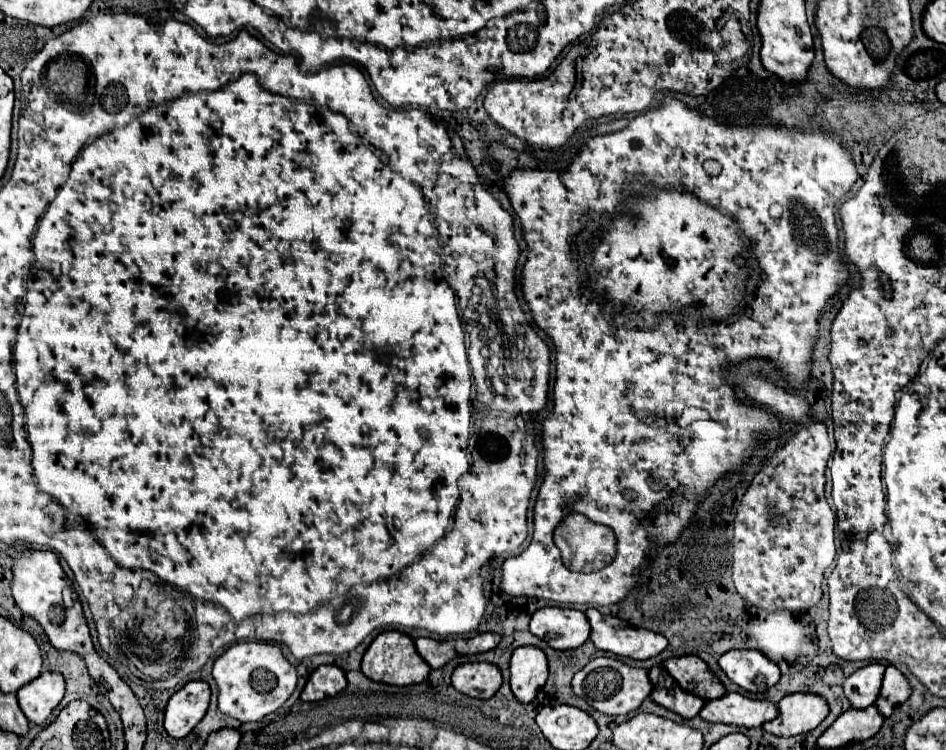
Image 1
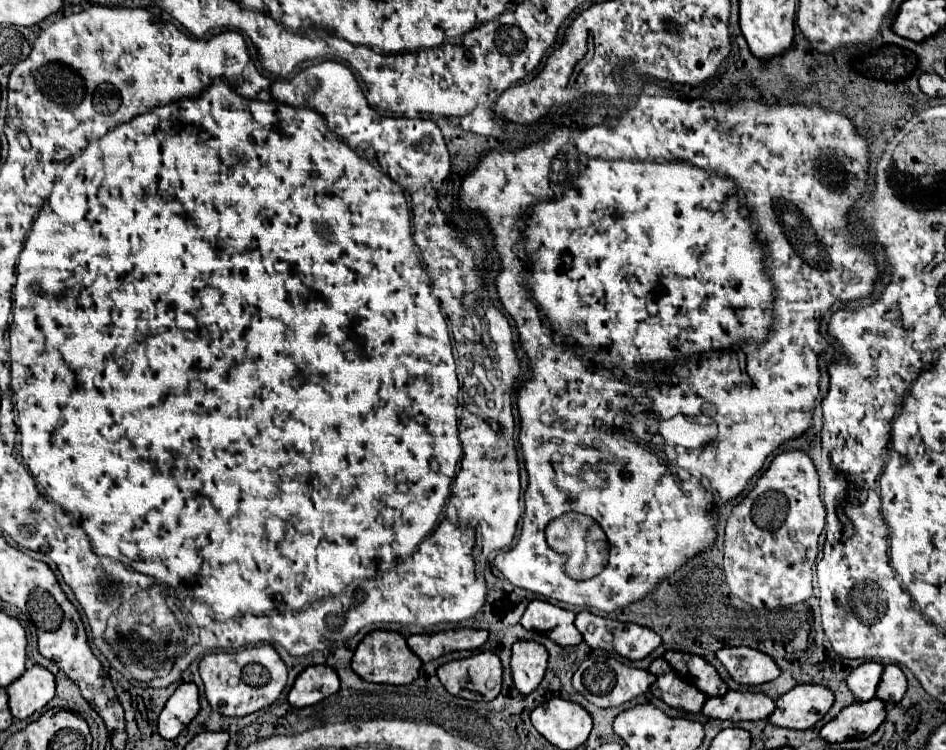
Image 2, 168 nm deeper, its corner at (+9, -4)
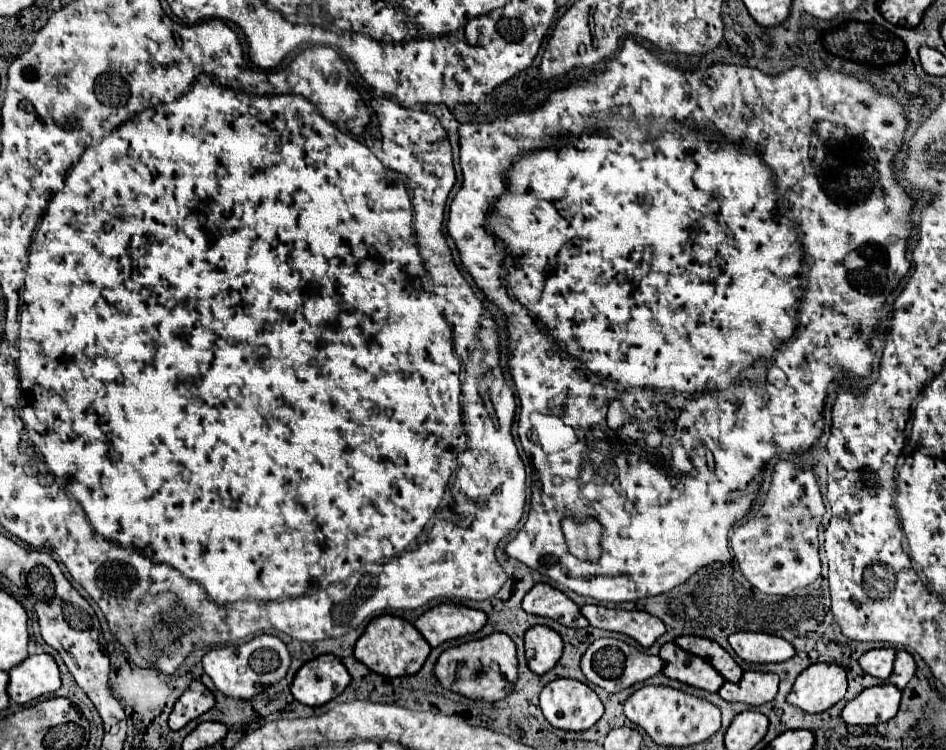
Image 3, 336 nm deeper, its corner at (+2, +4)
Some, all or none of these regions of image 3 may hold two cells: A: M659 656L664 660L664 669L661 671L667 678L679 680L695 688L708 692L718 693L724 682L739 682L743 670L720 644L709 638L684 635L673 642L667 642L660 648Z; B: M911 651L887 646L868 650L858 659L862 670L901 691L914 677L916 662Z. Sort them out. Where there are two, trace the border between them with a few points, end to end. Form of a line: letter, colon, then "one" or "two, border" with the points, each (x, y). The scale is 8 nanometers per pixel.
A: two, border (673, 642), (703, 657), (727, 680)
B: two, border (897, 649), (894, 654), (891, 673), (886, 681)

